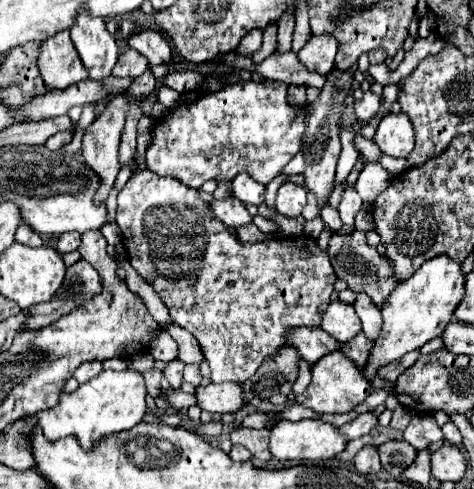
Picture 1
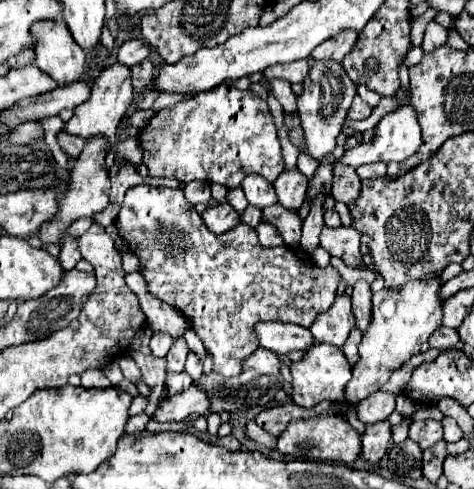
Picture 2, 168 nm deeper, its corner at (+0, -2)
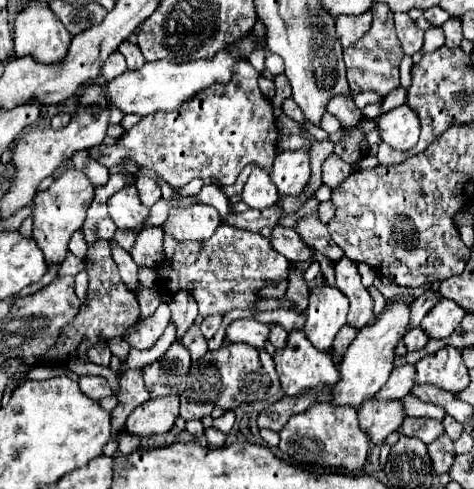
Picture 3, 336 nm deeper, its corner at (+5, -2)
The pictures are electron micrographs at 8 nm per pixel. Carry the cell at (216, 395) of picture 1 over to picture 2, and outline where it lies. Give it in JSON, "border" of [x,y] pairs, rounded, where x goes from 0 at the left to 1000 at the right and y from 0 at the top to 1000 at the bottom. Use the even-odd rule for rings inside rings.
{"border":[[[405,785],[384,806],[346,818],[321,855],[333,863],[384,863],[401,847],[426,847],[426,851],[443,847],[443,814],[414,785]]]}

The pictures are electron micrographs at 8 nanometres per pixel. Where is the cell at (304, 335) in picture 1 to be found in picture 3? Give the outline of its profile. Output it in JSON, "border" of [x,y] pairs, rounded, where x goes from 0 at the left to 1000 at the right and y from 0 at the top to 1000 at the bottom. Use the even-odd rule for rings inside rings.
{"border":[[[530,650],[492,654],[479,667],[475,691],[487,699],[517,699],[517,703],[530,703],[538,712],[555,712],[559,695],[568,691],[568,671],[572,671],[572,663],[551,663],[551,658],[530,654]]]}

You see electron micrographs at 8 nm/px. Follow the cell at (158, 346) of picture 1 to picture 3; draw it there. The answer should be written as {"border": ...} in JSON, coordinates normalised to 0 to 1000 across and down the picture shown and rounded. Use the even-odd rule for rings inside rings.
{"border":[[[344,618],[319,650],[293,654],[285,667],[276,667],[276,675],[268,675],[268,683],[264,683],[264,695],[289,716],[310,716],[344,683],[357,654],[361,654],[361,634],[357,634],[352,618]]]}

